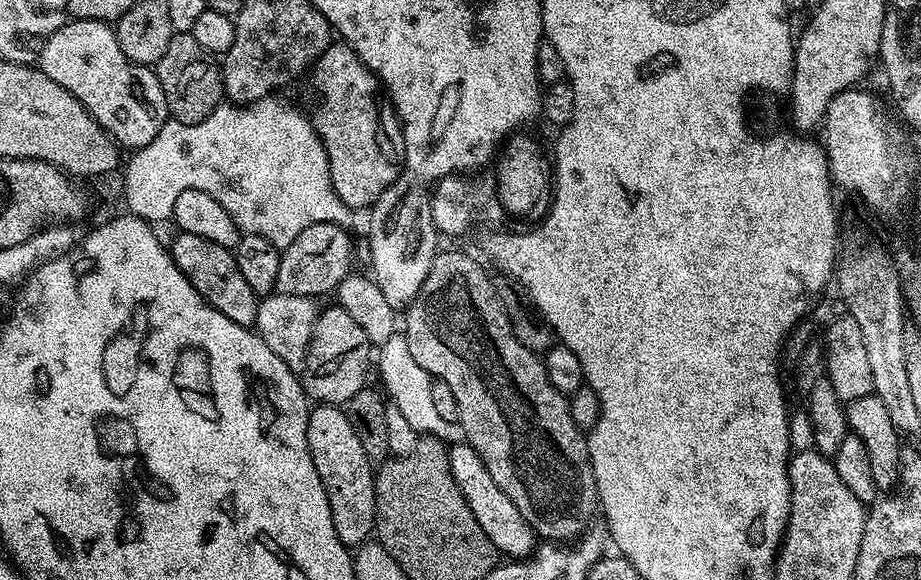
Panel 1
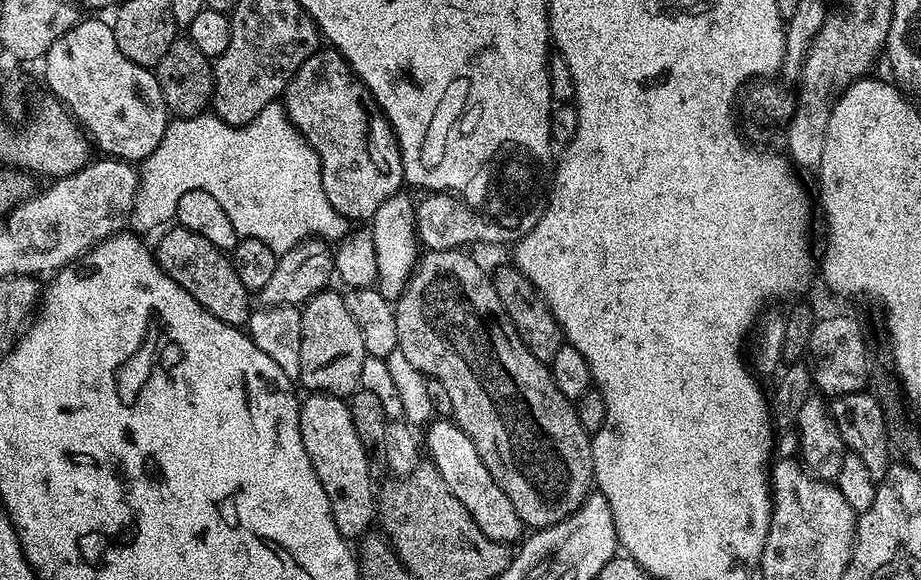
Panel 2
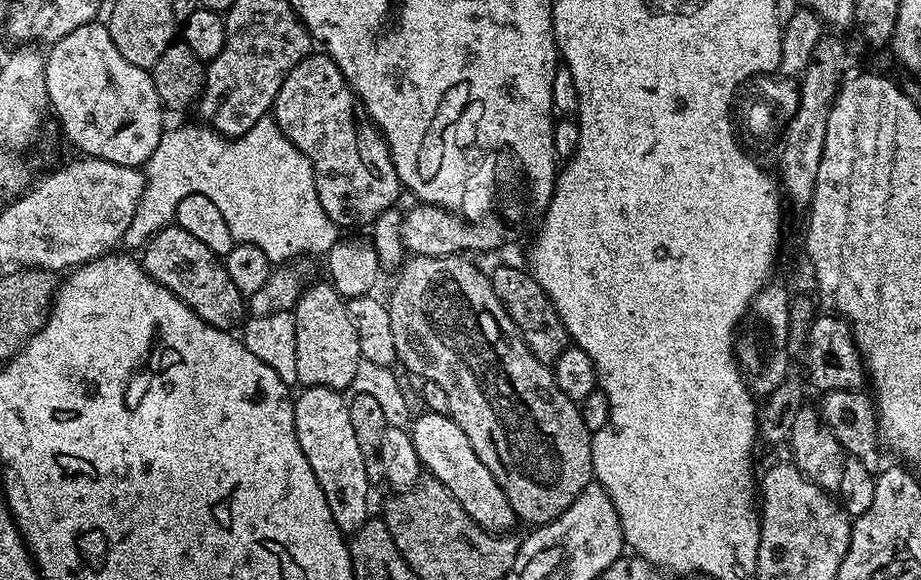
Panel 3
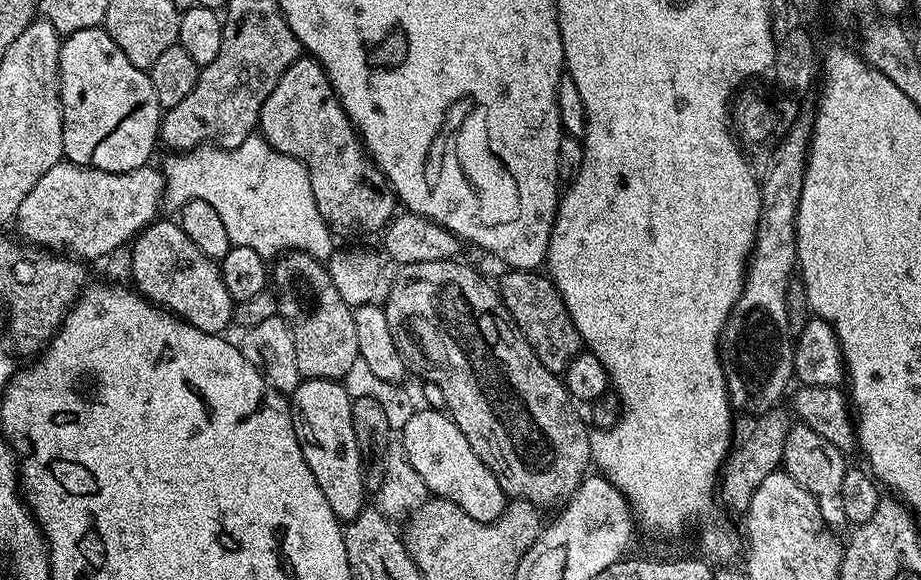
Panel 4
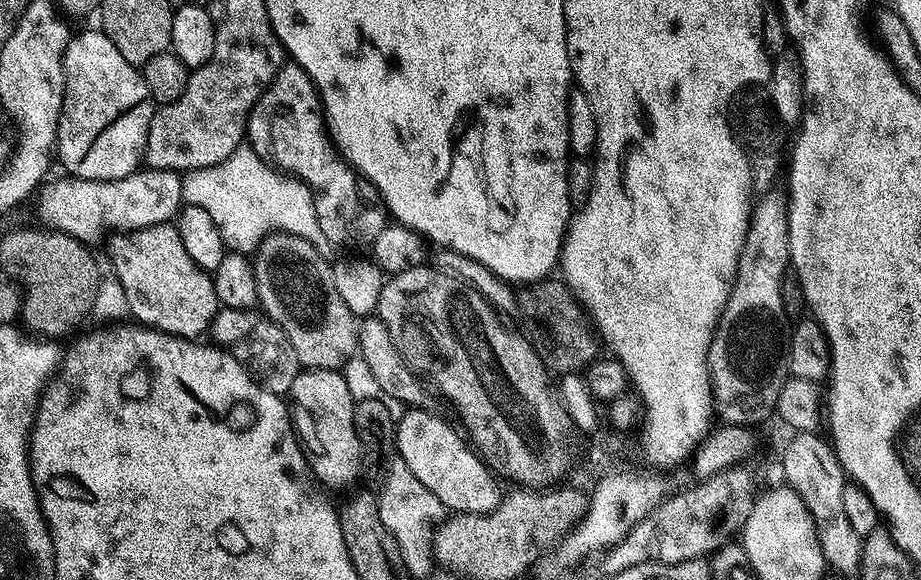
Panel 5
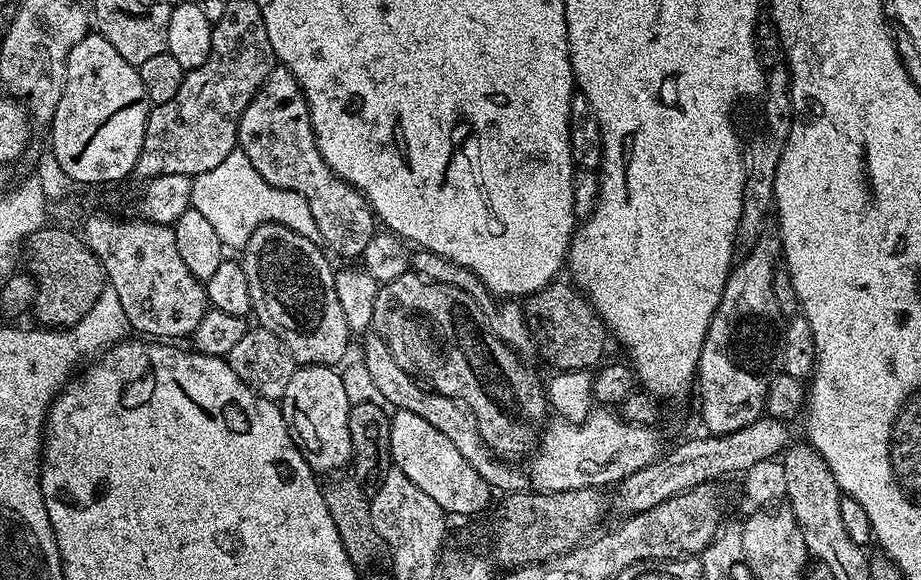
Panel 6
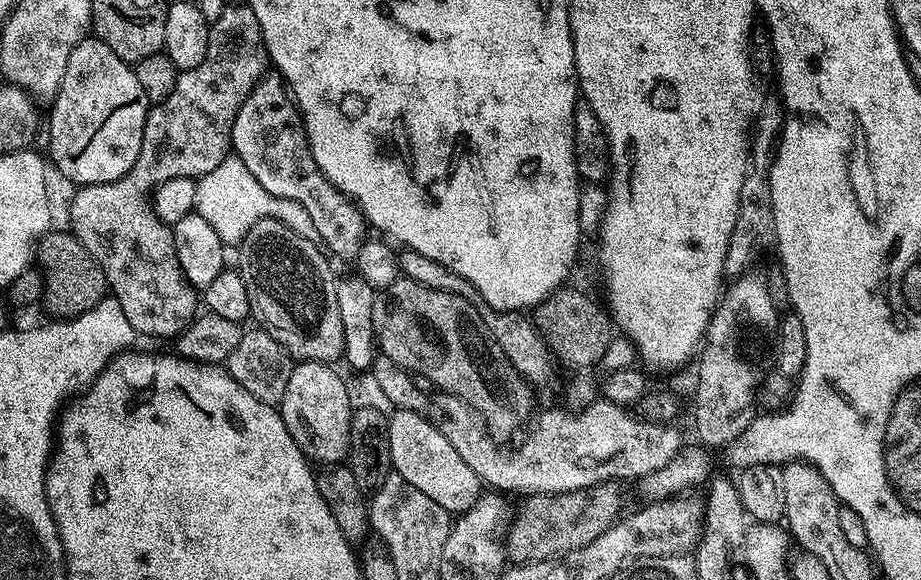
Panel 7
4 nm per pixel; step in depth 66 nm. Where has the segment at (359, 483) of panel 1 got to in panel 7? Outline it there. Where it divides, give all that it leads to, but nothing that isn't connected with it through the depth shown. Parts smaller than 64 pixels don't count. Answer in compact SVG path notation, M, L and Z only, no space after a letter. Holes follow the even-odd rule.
M322 360L293 363L292 373L286 382L286 394L282 394L282 402L278 406L280 416L286 422L286 430L290 430L296 445L309 461L324 464L335 464L347 457L353 414L346 380L332 368L335 367L331 363Z

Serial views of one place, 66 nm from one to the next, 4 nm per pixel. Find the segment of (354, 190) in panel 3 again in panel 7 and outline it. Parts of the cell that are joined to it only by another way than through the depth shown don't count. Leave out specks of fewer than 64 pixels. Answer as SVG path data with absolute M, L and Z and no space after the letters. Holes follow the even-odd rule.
M279 74L264 75L246 102L242 102L234 118L231 151L244 163L246 170L262 182L262 190L270 190L270 194L278 198L298 202L298 206L310 214L310 222L314 222L314 230L318 230L320 235L319 243L333 257L336 255L340 260L355 261L366 239L365 218L352 201L318 170L308 149L300 111Z

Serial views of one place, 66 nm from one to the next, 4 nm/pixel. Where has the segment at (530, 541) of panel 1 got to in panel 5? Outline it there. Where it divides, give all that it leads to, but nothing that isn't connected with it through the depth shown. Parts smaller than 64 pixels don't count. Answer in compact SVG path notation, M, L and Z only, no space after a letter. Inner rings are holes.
M416 406L405 411L396 425L395 451L404 459L406 466L410 466L410 471L418 477L418 482L422 482L422 486L426 486L426 490L430 490L430 494L434 494L434 498L438 498L438 502L442 502L445 509L470 516L488 515L499 506L502 499L502 491L496 485L497 477L459 431L456 433L442 417L435 416L432 412L423 412L424 410L423 407Z

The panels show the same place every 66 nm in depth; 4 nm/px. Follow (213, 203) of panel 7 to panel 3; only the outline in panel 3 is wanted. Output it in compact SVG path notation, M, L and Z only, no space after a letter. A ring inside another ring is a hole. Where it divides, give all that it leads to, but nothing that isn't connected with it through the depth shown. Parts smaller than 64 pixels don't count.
M275 119L259 120L254 127L246 130L246 134L231 138L221 136L203 123L195 123L185 128L169 127L165 130L158 146L154 146L154 154L150 154L147 164L143 165L142 198L123 238L123 243L129 244L129 249L143 249L155 232L161 232L173 223L178 202L182 202L186 194L206 194L206 198L210 198L210 202L222 210L222 218L226 218L226 226L230 226L230 234L237 244L258 246L258 250L262 250L262 254L266 254L266 258L270 258L276 266L312 254L308 252L327 254L341 239L341 229L336 227L326 210L322 210L322 202L318 200L318 186L310 158L306 158L306 154L302 154L302 150L298 150L298 146L294 146L286 134L282 134Z

